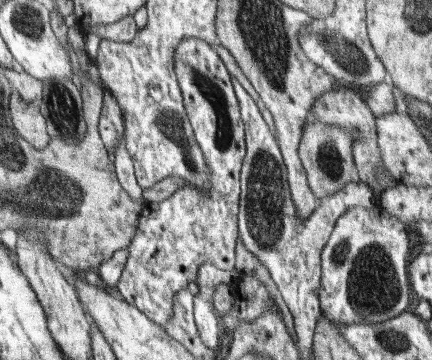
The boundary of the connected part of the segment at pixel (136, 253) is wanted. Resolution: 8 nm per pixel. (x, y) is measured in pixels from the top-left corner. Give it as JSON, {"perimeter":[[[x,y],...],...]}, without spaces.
{"perimeter":[[[184,38],[177,48],[174,48],[173,57],[173,72],[177,76],[178,83],[182,92],[183,102],[194,131],[194,135],[198,145],[203,151],[207,166],[210,170],[210,188],[196,188],[190,184],[184,184],[177,192],[173,193],[173,196],[162,200],[161,202],[148,201],[145,202],[142,212],[138,218],[138,227],[135,230],[135,236],[129,245],[129,256],[126,260],[125,268],[123,269],[122,276],[117,283],[116,289],[120,292],[121,297],[125,299],[125,302],[132,304],[135,308],[138,308],[141,312],[145,313],[153,322],[163,325],[167,322],[167,319],[171,316],[173,310],[172,298],[177,292],[183,289],[187,289],[189,282],[195,282],[197,280],[197,269],[205,262],[210,260],[214,262],[214,265],[221,270],[233,270],[236,268],[236,240],[238,239],[238,214],[240,206],[240,172],[243,166],[243,161],[246,155],[246,140],[244,133],[244,122],[240,115],[240,104],[234,91],[234,86],[230,73],[225,68],[225,64],[220,60],[220,56],[217,51],[213,49],[207,41],[200,38]]]}

